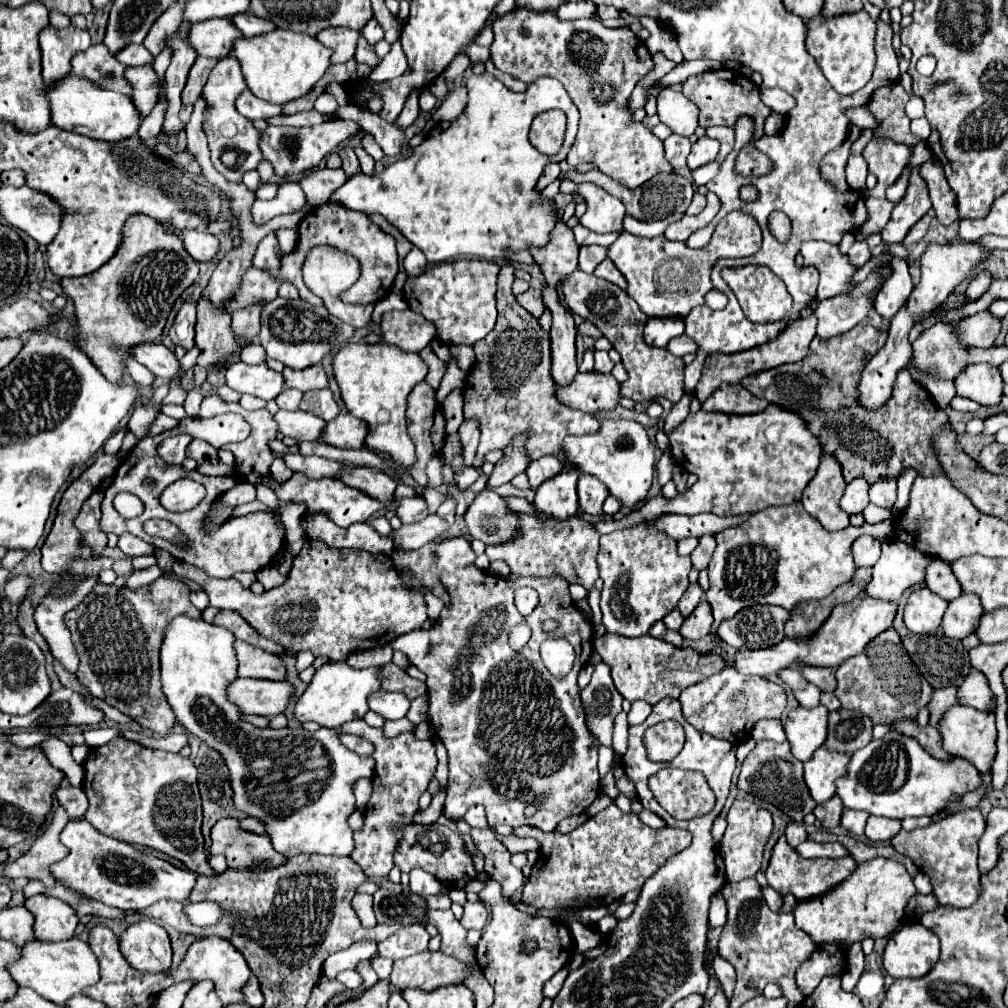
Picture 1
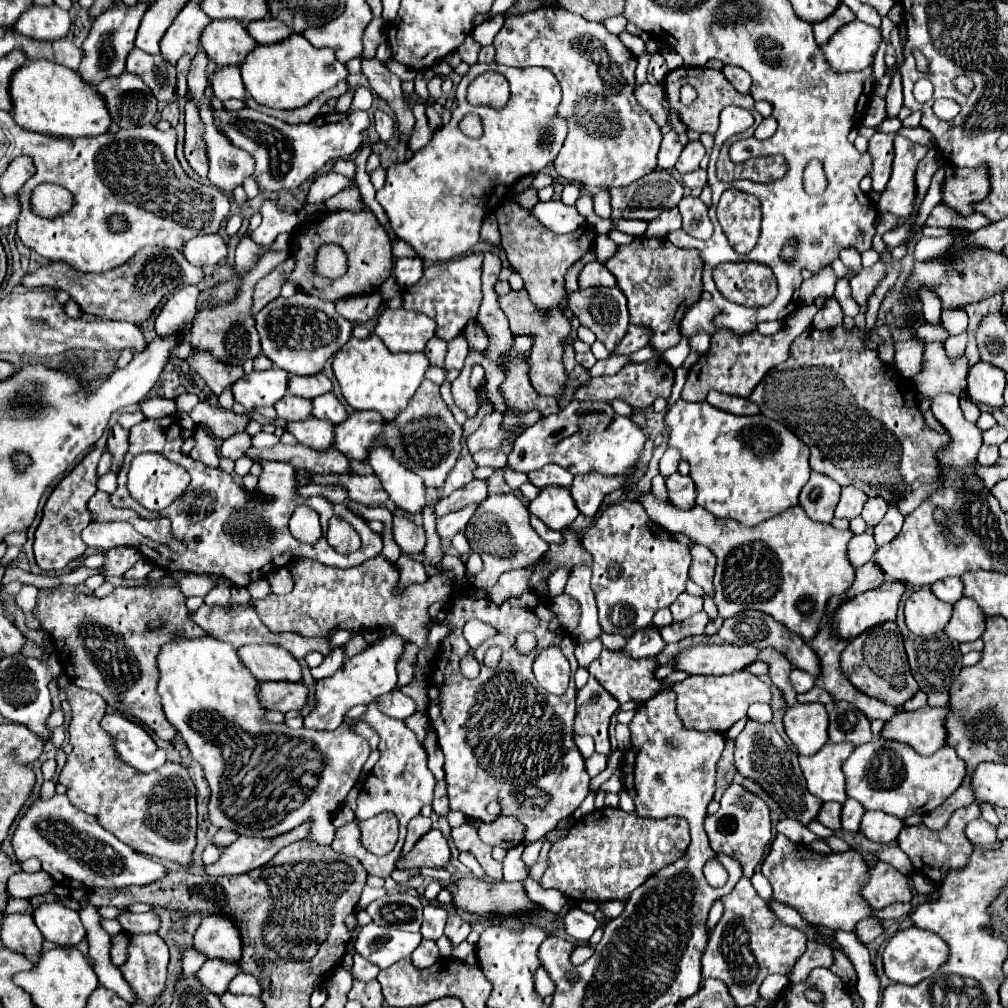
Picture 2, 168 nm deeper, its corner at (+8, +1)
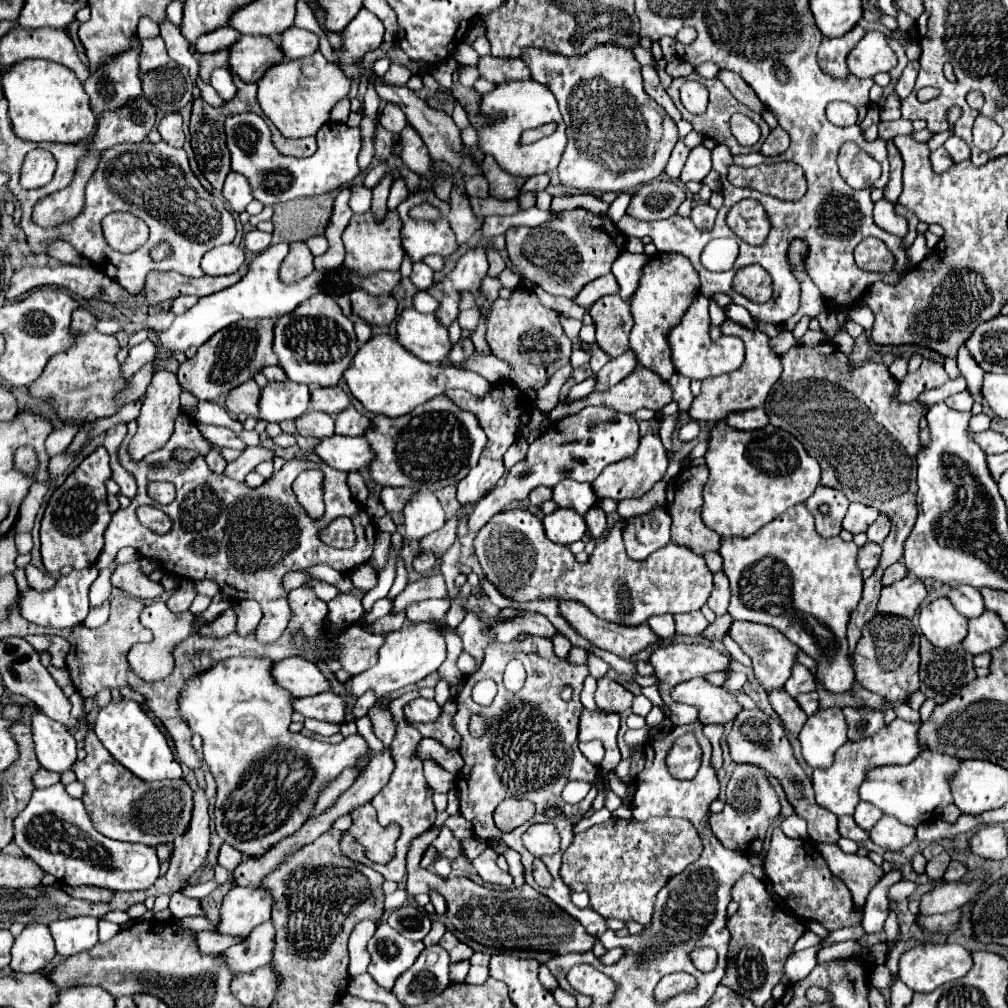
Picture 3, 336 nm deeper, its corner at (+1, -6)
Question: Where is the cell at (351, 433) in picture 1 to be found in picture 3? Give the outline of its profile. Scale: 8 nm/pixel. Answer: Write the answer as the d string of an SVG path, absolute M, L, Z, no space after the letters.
M440 395L416 407L404 417L392 419L392 417L376 415L364 437L372 443L372 451L376 451L376 459L372 461L370 467L370 475L376 483L390 487L416 487L428 493L444 489L448 485L458 485L468 475L468 471L478 463L478 457L486 445L486 433L480 429L476 415L462 411L446 395Z

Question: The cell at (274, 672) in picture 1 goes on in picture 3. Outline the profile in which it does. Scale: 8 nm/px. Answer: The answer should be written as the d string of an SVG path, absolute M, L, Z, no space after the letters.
M290 657L274 663L274 679L280 687L292 691L296 699L330 691L328 677L318 669L316 663L302 657Z

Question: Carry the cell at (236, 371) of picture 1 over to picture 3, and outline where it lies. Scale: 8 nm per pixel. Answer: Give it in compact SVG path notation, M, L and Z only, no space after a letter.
M284 381L284 383L268 383L264 389L262 389L262 397L260 397L260 417L264 421L270 421L270 423L280 423L280 421L294 421L298 419L300 415L306 413L310 405L310 391L306 385L298 385L298 383L292 383L292 381Z

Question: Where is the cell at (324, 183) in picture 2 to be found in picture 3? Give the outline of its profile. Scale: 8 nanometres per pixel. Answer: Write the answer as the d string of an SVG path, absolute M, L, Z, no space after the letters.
M352 187L352 199L350 199L350 207L354 213L366 213L370 209L370 195L372 191L366 187Z

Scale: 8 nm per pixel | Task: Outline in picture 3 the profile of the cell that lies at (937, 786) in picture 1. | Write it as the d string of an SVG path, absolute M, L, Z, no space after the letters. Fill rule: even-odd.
M924 749L912 763L908 765L892 765L892 767L878 767L872 769L864 783L860 785L860 799L870 801L872 805L880 807L886 815L896 817L900 823L918 827L920 823L928 821L930 817L936 817L944 811L946 805L952 803L952 797L948 793L948 779L952 771L960 765L960 759L928 751ZM926 815L926 819L922 819Z

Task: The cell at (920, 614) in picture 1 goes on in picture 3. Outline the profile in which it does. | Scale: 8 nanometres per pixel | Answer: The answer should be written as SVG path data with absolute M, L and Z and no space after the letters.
M934 599L920 611L920 629L936 647L952 647L968 635L968 619L948 599Z

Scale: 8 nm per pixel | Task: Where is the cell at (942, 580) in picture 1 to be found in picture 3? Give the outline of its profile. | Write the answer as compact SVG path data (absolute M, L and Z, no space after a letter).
M968 585L952 589L950 595L948 595L948 599L956 607L956 611L960 611L968 619L980 617L984 613L984 609L986 609L982 593L978 589L974 589L974 587L968 587Z

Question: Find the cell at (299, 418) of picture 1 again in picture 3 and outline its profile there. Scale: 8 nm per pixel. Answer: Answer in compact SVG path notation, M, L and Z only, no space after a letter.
M332 435L332 437L320 441L320 445L316 447L316 453L332 469L338 469L344 473L362 471L374 459L374 453L372 453L366 437Z

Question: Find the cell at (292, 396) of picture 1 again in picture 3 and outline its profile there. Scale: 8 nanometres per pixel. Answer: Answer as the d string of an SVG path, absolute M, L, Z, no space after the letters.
M308 411L308 415L304 415L304 419L296 421L298 433L304 437L330 437L334 435L334 417L332 415L324 415L320 411Z

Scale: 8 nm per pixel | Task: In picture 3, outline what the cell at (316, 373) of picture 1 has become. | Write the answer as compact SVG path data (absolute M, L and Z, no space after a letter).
M316 387L312 389L312 411L324 411L328 415L336 415L350 405L348 395L340 387Z

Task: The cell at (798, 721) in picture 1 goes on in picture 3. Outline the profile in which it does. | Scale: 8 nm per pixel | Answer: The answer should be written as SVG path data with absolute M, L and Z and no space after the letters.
M830 707L820 713L808 717L800 731L802 755L812 769L828 769L834 761L834 753L842 747L846 737L848 725L844 719L842 709Z

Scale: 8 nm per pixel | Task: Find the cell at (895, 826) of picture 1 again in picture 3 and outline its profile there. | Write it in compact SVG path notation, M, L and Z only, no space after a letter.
M884 815L870 831L870 839L884 849L902 849L914 841L914 827L902 825L898 819Z

